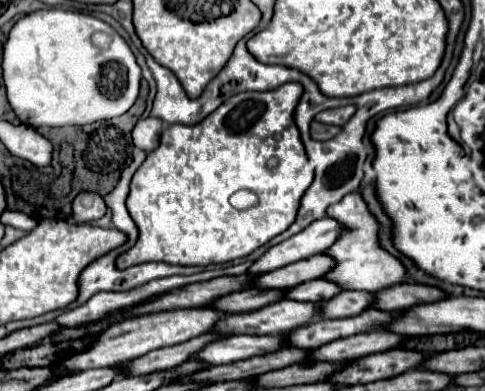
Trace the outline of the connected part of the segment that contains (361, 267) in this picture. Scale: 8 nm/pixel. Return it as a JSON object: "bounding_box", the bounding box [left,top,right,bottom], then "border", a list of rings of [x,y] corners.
{"bounding_box":[327,191,411,293],"border":[[[359,191],[349,193],[339,203],[331,205],[327,217],[337,217],[337,221],[345,221],[345,233],[341,233],[341,241],[337,241],[337,245],[333,245],[333,249],[327,251],[327,253],[333,253],[333,257],[337,257],[337,273],[329,273],[327,279],[339,283],[345,291],[363,289],[373,293],[393,285],[411,283],[403,263],[379,245],[379,223],[371,215]]]}

